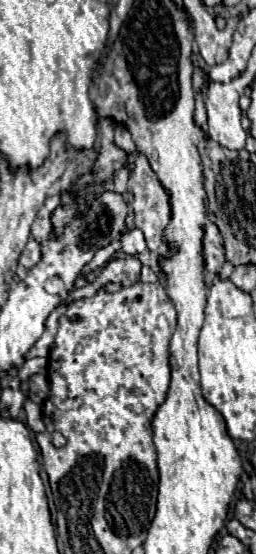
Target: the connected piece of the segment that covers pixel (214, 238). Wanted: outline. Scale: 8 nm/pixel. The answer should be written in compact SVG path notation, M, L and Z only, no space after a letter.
M208 222L206 224L206 234L204 234L204 262L206 262L206 272L218 272L224 264L224 244L222 244L222 234L218 232L218 226Z

